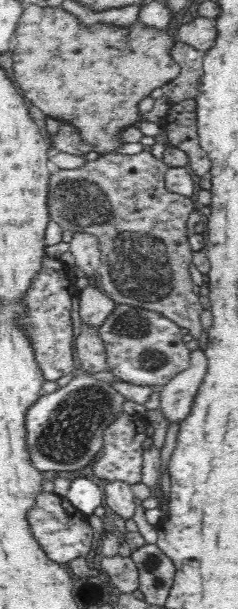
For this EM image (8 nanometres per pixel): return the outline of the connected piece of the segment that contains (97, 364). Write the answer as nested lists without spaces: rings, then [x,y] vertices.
[[[81,321],[80,333],[74,338],[81,368],[89,373],[108,370],[106,365],[106,347],[97,327],[91,327]]]

